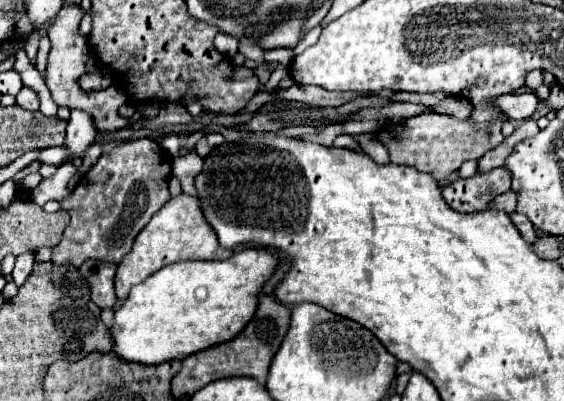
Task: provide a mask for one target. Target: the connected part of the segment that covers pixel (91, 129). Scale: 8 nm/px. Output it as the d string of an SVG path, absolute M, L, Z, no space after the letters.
M71 110L71 118L67 122L67 132L63 142L63 146L69 152L69 160L81 156L95 142L95 136L97 136L97 130L89 114L81 110Z

